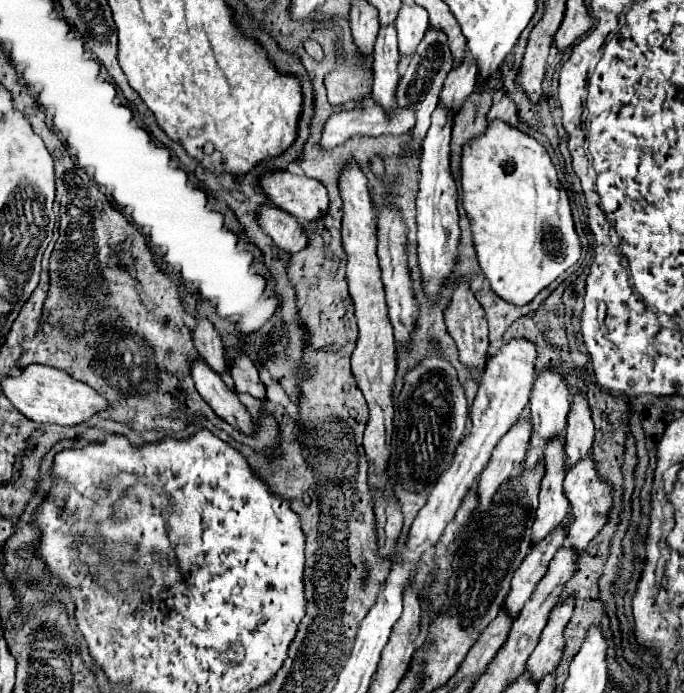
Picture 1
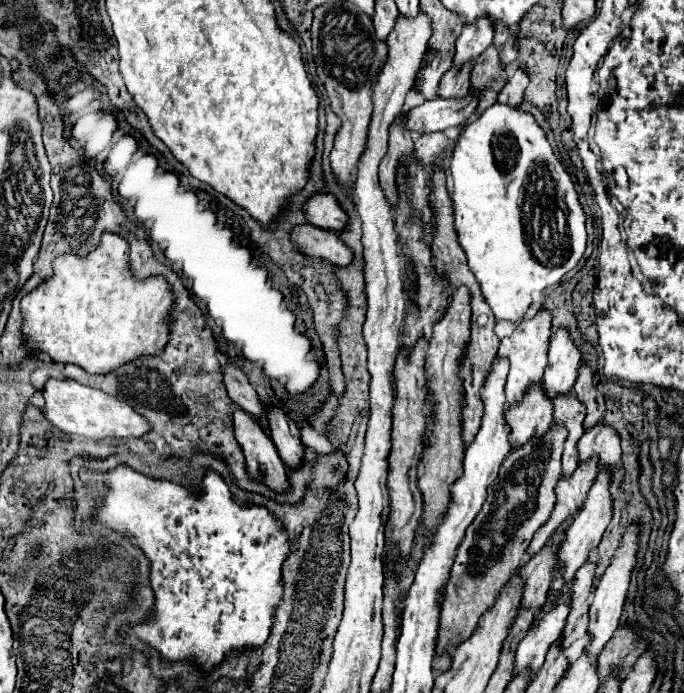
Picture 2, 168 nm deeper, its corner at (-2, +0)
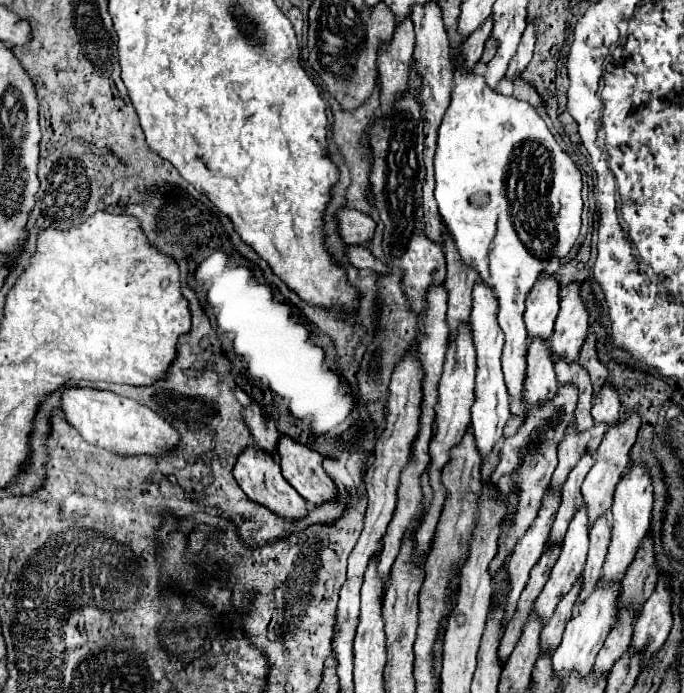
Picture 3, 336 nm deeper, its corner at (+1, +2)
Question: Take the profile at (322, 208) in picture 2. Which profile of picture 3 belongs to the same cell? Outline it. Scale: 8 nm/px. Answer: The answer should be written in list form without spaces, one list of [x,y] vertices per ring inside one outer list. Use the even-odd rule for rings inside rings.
[[[343,208],[339,210],[337,220],[339,220],[339,230],[345,244],[351,244],[351,246],[367,244],[375,234],[375,222],[359,210]]]

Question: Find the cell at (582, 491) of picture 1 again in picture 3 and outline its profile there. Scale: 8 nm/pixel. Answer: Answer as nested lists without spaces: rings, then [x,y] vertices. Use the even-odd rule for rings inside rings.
[[[607,382],[603,386],[603,390],[599,390],[599,394],[595,396],[591,414],[593,414],[593,422],[601,424],[607,422],[609,426],[613,426],[619,420],[619,412],[621,412],[621,396],[619,392]]]

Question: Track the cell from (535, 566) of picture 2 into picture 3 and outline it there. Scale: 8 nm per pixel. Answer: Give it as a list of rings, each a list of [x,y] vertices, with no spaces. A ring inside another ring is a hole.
[[[585,452],[561,488],[561,506],[559,506],[559,512],[557,512],[553,530],[551,530],[551,536],[555,542],[565,536],[567,524],[571,522],[573,514],[577,512],[579,502],[583,502],[581,484],[583,484],[583,478],[587,476],[587,472],[591,470],[591,466],[593,466],[593,456],[591,456],[591,452]]]

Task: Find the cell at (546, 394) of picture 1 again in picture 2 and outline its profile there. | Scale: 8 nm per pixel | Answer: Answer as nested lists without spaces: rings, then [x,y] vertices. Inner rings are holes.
[[[558,328],[550,340],[548,364],[540,384],[546,396],[554,400],[560,394],[570,394],[578,378],[578,368],[580,368],[580,350],[570,340],[568,330]]]

